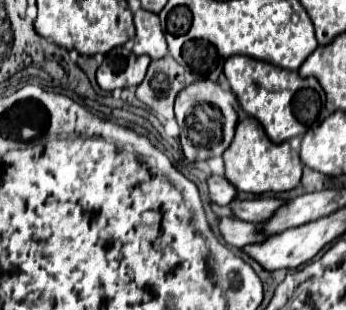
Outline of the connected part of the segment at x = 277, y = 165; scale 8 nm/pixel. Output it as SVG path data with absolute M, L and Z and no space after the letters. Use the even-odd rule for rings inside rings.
M244 117L236 125L234 141L224 153L224 167L226 167L226 179L238 191L254 195L290 191L300 183L302 177L302 161L298 151L294 151L288 141L272 143L262 125L254 117Z

